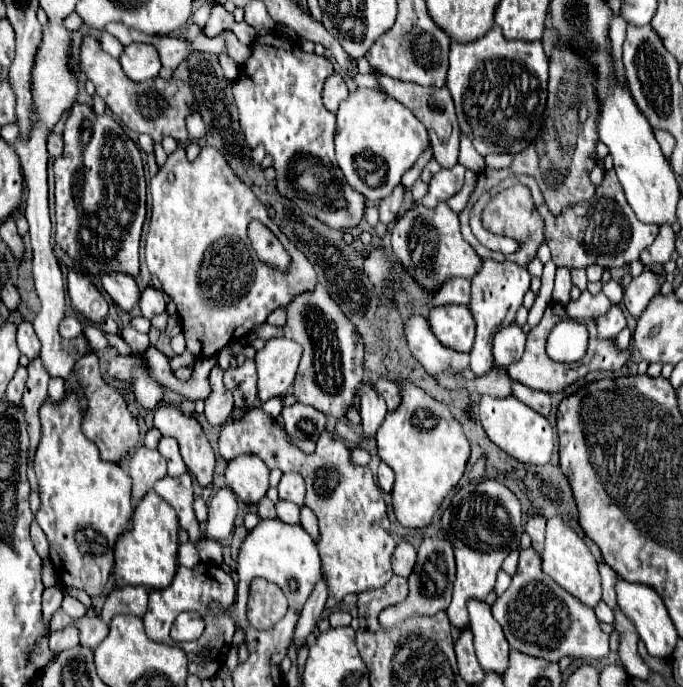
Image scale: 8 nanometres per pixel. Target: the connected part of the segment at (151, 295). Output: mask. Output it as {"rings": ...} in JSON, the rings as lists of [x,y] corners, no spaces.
{"rings":[[[147,286],[141,292],[141,300],[139,300],[139,310],[145,318],[153,318],[155,314],[165,312],[165,294],[163,290],[155,288],[155,286]]]}

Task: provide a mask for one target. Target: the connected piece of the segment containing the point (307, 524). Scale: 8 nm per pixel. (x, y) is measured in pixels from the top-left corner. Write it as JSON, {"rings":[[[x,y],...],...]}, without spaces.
{"rings":[[[303,506],[301,508],[301,526],[307,530],[307,534],[317,542],[319,540],[319,526],[317,526],[317,516],[313,514],[311,508]]]}

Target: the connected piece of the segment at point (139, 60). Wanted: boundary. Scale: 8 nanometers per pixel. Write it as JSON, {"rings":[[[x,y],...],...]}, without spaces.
{"rings":[[[129,44],[123,48],[123,54],[119,56],[119,64],[123,72],[135,80],[149,80],[159,76],[161,60],[157,50],[151,44]]]}

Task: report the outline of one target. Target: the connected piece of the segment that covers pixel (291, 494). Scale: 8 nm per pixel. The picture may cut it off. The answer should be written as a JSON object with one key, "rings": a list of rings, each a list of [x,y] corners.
{"rings":[[[289,472],[283,474],[281,482],[279,482],[279,498],[281,500],[289,500],[297,506],[303,506],[303,498],[305,498],[305,482],[297,472]]]}

